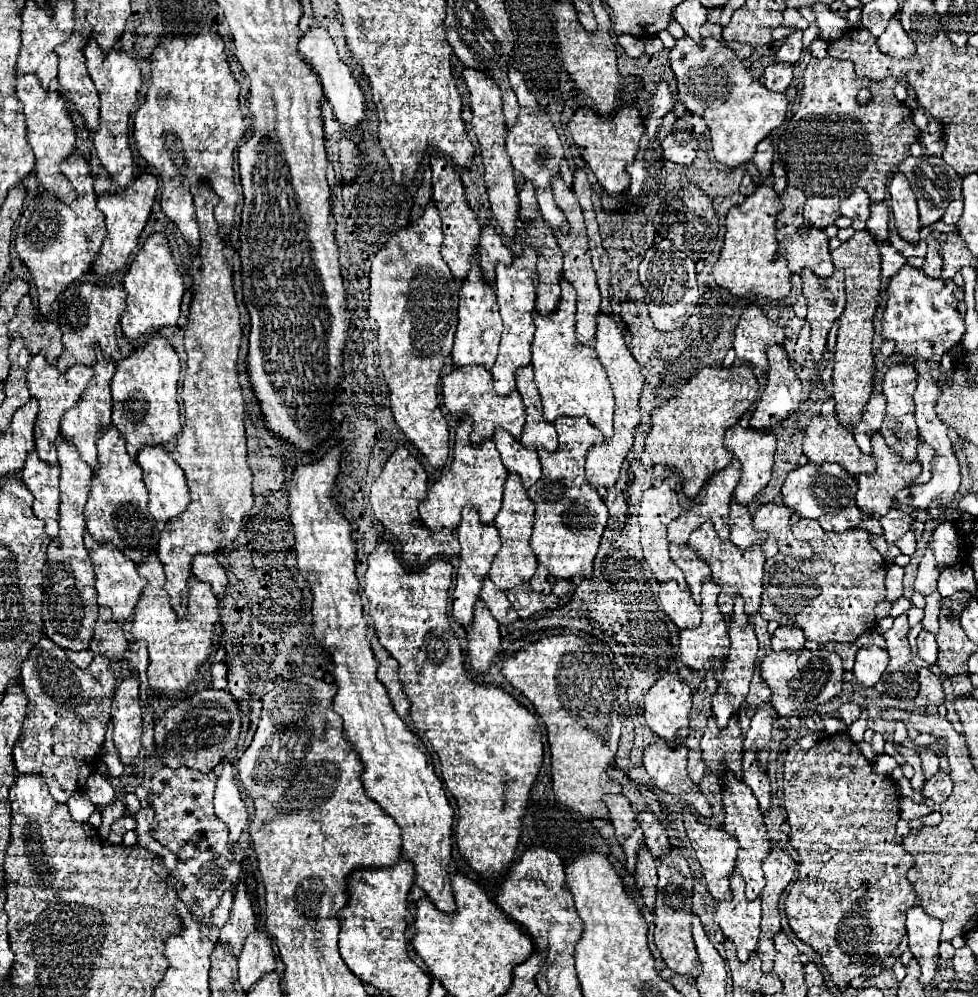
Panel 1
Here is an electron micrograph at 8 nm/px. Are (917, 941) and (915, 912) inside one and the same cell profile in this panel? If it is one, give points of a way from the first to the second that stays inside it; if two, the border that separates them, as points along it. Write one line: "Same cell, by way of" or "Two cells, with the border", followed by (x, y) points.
Same cell, by way of (913, 927)

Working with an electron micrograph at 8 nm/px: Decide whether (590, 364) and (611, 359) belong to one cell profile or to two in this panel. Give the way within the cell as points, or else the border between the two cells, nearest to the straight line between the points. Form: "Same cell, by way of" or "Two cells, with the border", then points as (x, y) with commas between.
Two cells, with the border (593, 346), (598, 352), (598, 357), (606, 370), (615, 397), (613, 435), (609, 440), (604, 440)

